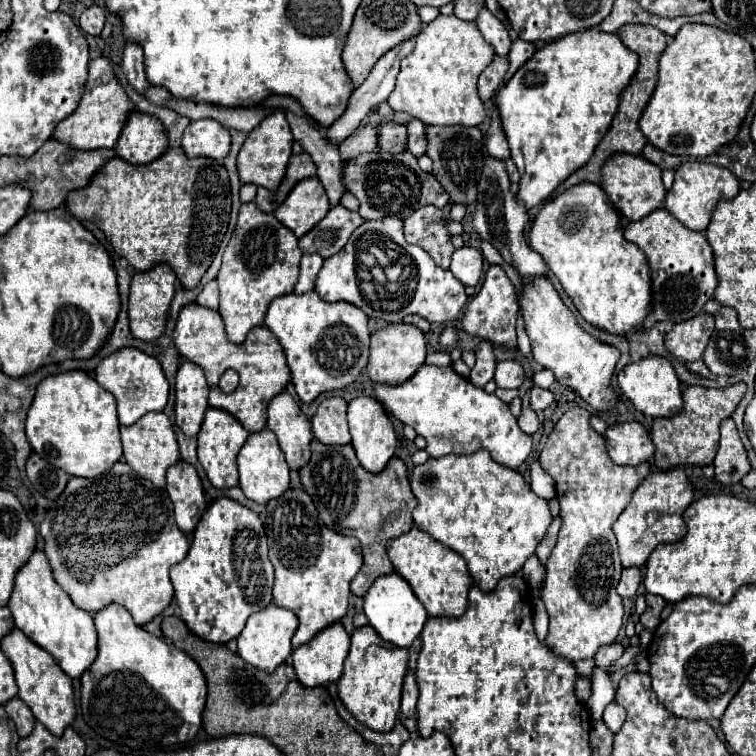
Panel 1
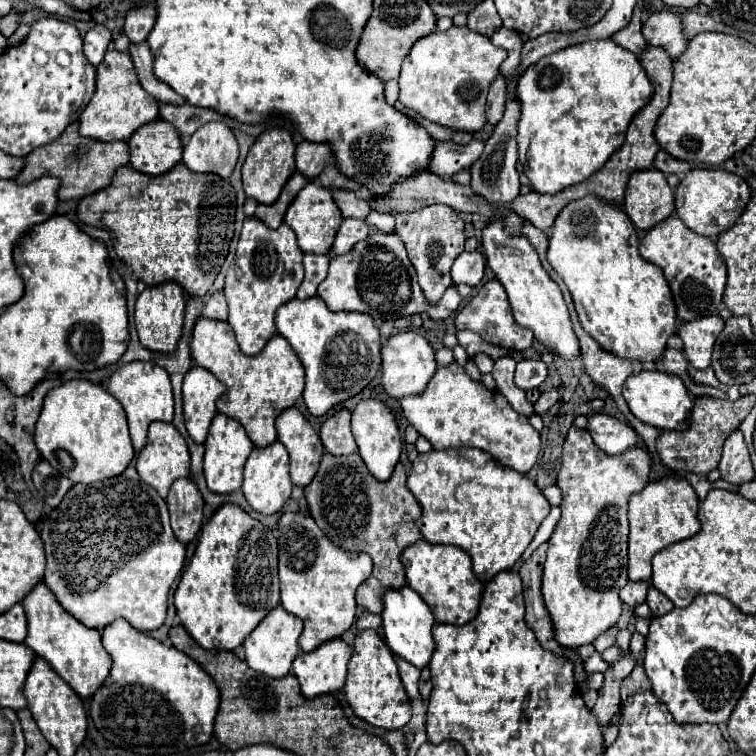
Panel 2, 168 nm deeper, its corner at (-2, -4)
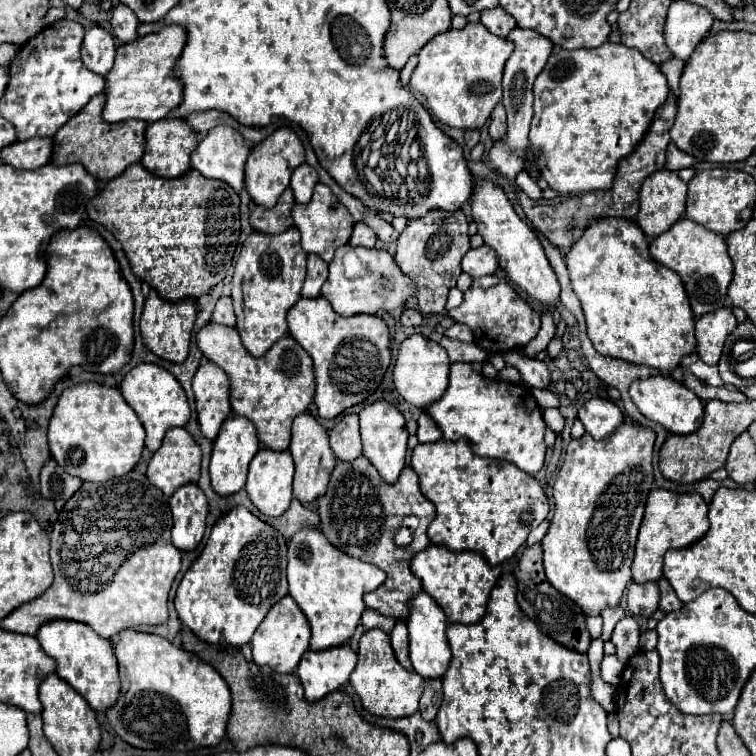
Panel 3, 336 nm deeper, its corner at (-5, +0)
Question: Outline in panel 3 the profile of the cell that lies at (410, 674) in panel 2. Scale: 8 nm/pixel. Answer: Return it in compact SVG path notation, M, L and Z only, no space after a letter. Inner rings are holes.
M402 621L396 623L396 627L390 633L390 639L392 639L392 647L394 647L394 653L396 653L396 659L400 661L400 665L404 669L412 671L412 663L408 657L408 631L406 631Z

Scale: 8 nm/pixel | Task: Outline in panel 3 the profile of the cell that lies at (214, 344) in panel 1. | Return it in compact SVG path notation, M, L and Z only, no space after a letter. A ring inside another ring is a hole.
M208 323L196 335L198 349L214 365L222 367L230 379L230 405L236 415L250 419L258 431L258 439L268 449L288 449L292 419L308 409L314 399L312 359L296 339L284 335L262 357L252 357L240 341L236 327Z

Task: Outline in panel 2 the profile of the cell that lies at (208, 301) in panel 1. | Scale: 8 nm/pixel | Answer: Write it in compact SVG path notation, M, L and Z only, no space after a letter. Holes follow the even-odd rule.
M213 293L211 299L207 301L205 309L203 309L203 315L209 317L209 319L225 321L227 319L227 301L225 301L225 295L223 293Z

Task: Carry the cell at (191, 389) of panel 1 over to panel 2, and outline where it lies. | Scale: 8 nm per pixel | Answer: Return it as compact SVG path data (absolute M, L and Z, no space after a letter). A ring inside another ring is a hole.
M193 365L193 371L185 375L183 381L183 413L185 413L185 425L195 443L203 443L209 431L209 425L213 417L217 415L215 401L219 395L225 393L217 377L203 369Z

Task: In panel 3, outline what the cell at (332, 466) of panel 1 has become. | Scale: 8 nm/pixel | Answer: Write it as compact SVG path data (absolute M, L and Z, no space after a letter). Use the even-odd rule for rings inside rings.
M360 455L354 461L340 461L332 471L326 493L320 495L316 503L320 515L320 531L326 535L326 539L332 541L332 545L340 551L358 557L366 563L374 563L386 573L384 585L364 595L366 607L382 615L394 617L398 621L404 621L404 615L408 615L408 607L404 607L404 603L412 595L416 595L416 591L422 589L420 581L412 575L408 563L416 551L422 551L430 545L426 529L436 515L434 505L422 495L418 487L418 475L414 473L414 469L406 465L402 469L400 479L390 485L384 483L384 479L380 479L378 471L372 467L372 463L368 463L364 455ZM408 515L416 515L420 525L412 543L400 547L394 543L394 537L402 527L404 517Z

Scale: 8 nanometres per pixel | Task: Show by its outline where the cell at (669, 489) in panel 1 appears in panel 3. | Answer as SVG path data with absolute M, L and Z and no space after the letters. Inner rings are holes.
M652 489L646 501L644 519L640 525L632 577L636 583L658 581L662 577L662 557L668 549L682 549L698 541L708 531L708 505L698 493L676 493L668 489Z

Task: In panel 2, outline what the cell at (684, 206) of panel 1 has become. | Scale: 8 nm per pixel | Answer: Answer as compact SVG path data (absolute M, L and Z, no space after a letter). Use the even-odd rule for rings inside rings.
M693 169L675 189L675 213L691 231L717 239L717 235L733 227L749 199L751 189L743 177L723 169Z

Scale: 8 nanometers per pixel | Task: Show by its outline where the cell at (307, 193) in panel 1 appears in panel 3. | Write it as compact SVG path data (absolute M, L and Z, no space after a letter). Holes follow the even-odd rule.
M316 183L314 195L308 203L296 203L294 205L292 219L294 219L294 225L298 227L298 231L302 235L302 249L306 253L320 255L326 263L332 261L334 251L340 245L348 243L352 227L354 227L354 219L352 219L352 215L348 215L348 209L344 209L340 205L336 195L332 195L332 191L328 191L328 187L324 183Z

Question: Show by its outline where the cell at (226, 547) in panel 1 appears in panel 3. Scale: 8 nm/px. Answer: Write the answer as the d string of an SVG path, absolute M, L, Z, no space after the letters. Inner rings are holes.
M238 505L214 523L204 551L178 585L174 605L182 625L202 641L240 647L250 643L270 607L286 595L286 539L250 509Z

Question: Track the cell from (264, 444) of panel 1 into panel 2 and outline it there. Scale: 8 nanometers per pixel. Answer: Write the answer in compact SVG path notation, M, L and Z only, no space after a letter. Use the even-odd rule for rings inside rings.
M275 441L267 447L255 447L245 463L245 479L243 479L243 495L247 503L263 515L273 515L283 509L285 501L291 497L291 479L289 479L289 455L285 447Z

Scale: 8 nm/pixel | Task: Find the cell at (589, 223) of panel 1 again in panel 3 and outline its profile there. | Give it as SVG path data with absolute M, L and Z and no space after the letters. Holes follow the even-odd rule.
M618 217L592 219L592 223L584 229L582 237L574 241L570 251L566 253L566 265L572 289L578 295L586 315L588 337L598 353L618 357L636 365L648 365L660 369L662 373L668 373L680 365L680 359L686 353L696 351L694 315L682 281L672 269L656 263L650 257L648 239L636 223Z

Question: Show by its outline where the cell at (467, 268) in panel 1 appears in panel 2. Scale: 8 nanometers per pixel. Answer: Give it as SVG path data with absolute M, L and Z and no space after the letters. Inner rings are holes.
M463 251L451 267L451 277L455 285L465 283L475 287L483 279L483 273L485 273L485 257L481 251L473 251L473 253Z

